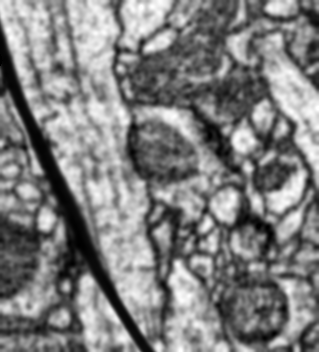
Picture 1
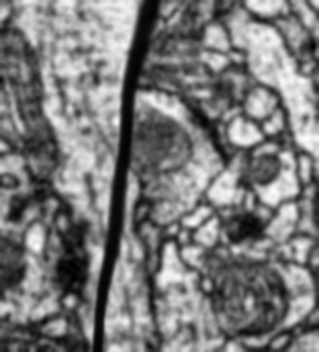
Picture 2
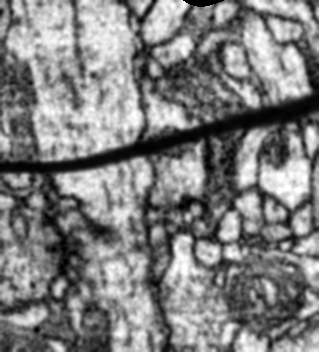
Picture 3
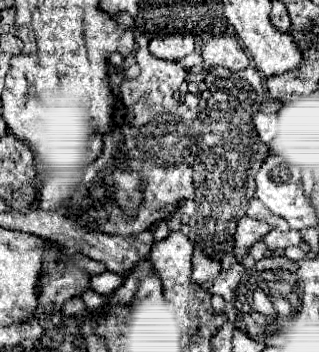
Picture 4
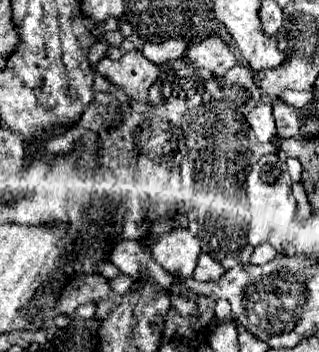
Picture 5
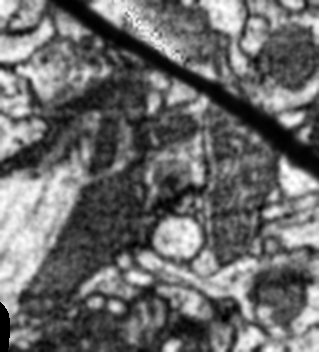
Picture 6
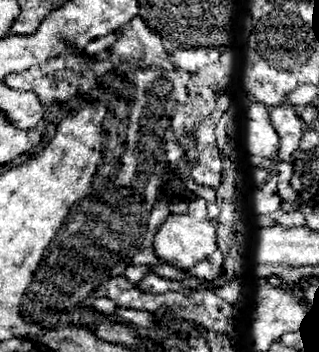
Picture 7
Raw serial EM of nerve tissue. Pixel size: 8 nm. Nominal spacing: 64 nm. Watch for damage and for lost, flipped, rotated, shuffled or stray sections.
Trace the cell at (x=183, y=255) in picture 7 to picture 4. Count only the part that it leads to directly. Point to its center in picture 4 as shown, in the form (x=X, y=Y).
(x=187, y=319)

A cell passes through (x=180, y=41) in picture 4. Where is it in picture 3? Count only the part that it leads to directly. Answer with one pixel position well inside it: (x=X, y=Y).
(x=173, y=53)

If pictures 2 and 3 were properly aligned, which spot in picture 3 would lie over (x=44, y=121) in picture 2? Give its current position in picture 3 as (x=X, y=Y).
(x=31, y=130)

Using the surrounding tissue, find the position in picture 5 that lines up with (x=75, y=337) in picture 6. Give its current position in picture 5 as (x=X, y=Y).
(x=70, y=344)

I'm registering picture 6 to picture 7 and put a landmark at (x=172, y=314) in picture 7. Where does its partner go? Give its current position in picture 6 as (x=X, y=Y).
(x=158, y=311)

